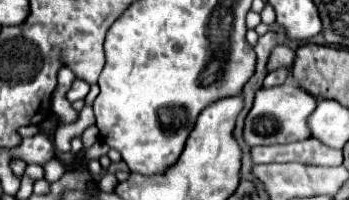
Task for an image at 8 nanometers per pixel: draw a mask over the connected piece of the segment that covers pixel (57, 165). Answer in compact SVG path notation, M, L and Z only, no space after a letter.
M56 158L51 159L43 167L44 167L44 171L45 171L44 178L49 183L57 181L66 172L64 165L61 163L60 160L58 160Z

